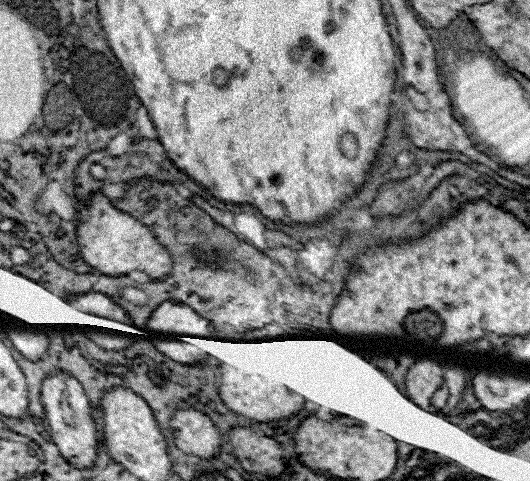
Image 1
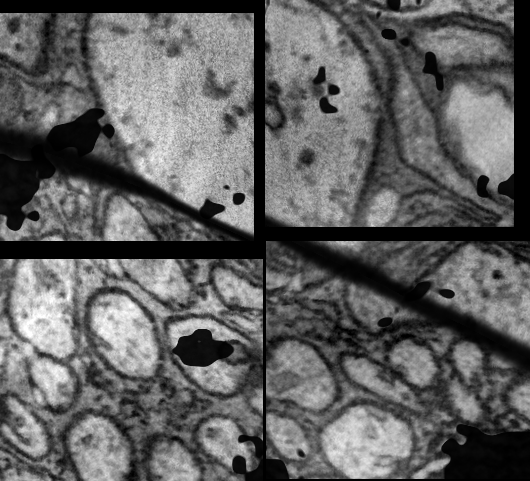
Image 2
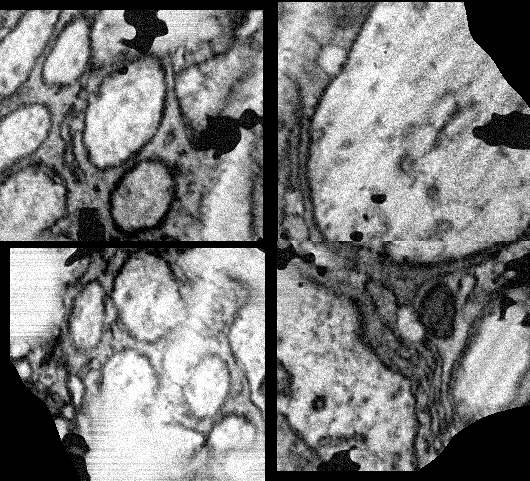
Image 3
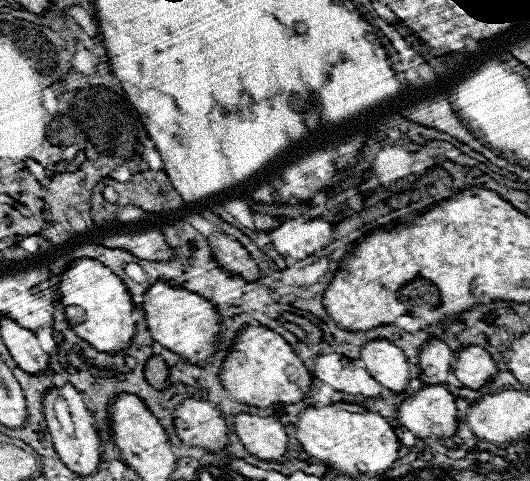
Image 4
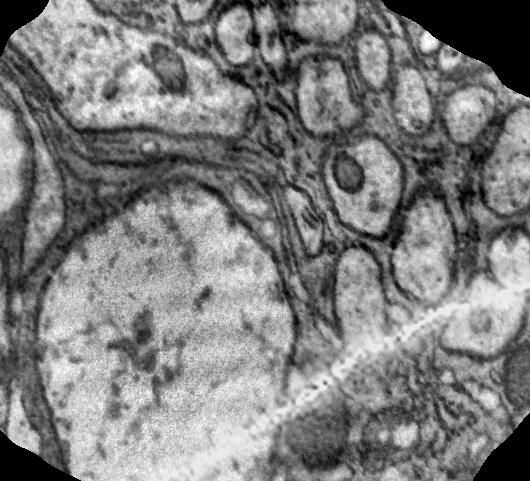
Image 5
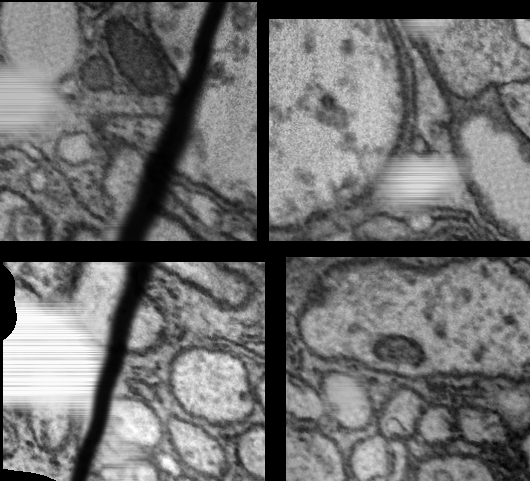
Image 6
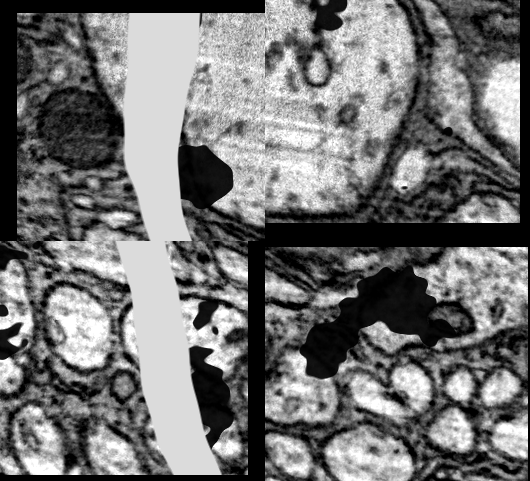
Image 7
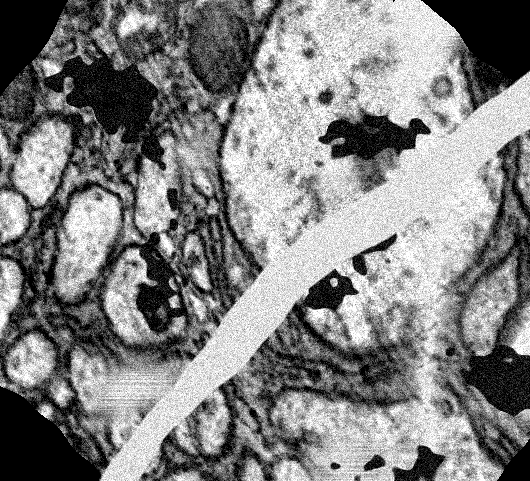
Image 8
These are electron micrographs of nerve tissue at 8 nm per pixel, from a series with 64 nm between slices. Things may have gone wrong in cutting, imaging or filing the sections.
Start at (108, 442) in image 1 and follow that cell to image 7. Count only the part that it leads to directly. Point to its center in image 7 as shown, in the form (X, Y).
(120, 470)

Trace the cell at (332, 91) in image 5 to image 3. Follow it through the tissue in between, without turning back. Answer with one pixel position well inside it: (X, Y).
(145, 296)

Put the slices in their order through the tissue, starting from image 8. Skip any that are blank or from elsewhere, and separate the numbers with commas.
8, 5, 2, 7, 4, 1, 6, 3

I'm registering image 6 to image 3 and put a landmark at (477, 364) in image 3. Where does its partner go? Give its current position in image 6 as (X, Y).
(491, 186)

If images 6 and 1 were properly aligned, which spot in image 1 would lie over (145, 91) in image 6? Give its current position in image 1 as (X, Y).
(101, 112)

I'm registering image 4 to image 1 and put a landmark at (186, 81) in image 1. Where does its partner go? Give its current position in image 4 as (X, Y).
(188, 110)

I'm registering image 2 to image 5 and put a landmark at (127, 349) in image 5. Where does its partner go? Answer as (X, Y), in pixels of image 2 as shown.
(276, 97)

